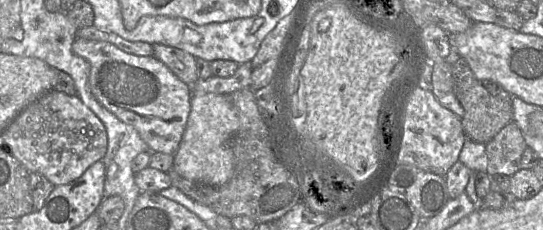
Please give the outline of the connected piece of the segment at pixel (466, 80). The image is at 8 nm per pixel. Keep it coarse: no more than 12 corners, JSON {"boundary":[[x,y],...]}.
{"boundary":[[456,54],[454,92],[467,139],[487,144],[512,122],[511,100],[491,95]]}

